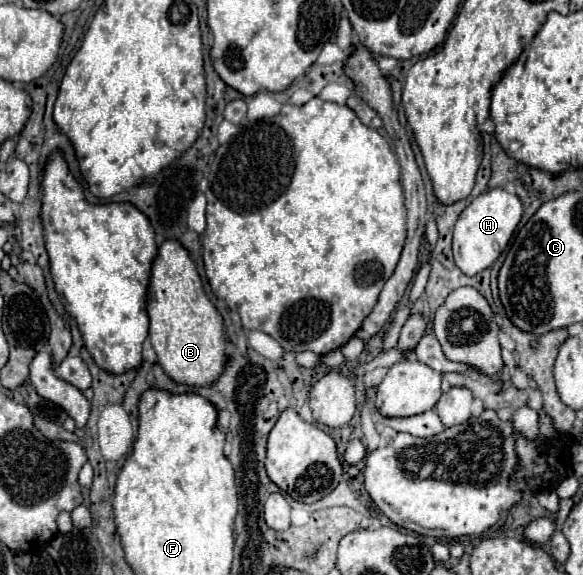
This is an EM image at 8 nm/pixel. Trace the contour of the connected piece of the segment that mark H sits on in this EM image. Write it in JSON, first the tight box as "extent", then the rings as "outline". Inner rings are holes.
{"extent":[452,188,522,276],"outline":[[[490,188],[490,190],[482,192],[460,214],[460,218],[454,226],[452,246],[454,246],[456,266],[466,276],[474,276],[474,274],[490,268],[496,262],[496,258],[500,256],[500,252],[506,248],[520,218],[522,218],[522,202],[514,192],[504,190],[504,188]]]}

